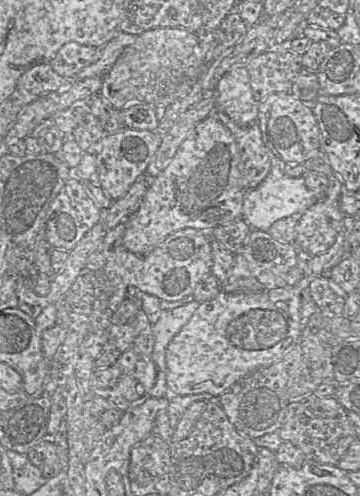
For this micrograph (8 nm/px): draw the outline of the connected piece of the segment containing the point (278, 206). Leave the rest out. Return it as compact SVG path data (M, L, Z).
M274 157L273 166L266 178L257 187L245 191L243 219L252 229L268 232L276 221L292 215L300 215L321 199L307 189L302 176L285 175L282 170L285 164Z

